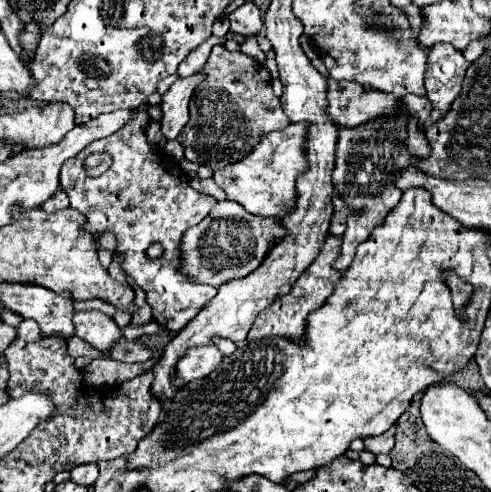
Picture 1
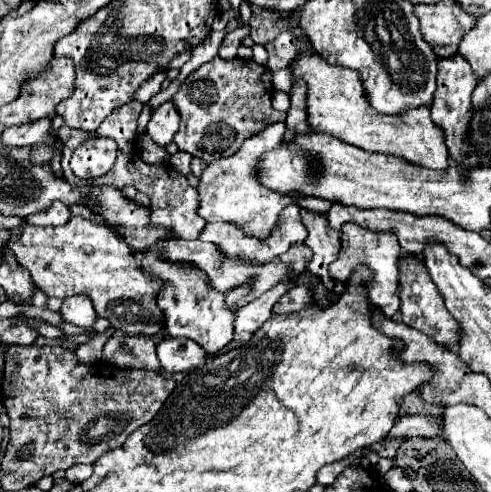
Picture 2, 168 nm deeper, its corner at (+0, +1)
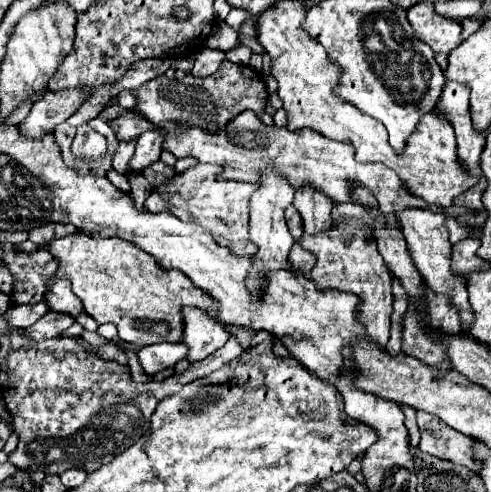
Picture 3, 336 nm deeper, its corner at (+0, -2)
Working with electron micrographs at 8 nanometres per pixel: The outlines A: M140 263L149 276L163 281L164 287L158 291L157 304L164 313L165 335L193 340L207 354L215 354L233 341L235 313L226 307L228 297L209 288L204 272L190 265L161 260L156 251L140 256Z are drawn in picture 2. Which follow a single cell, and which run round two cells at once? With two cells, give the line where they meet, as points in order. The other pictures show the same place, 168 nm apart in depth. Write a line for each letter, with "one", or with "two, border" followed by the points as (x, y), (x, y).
A: one

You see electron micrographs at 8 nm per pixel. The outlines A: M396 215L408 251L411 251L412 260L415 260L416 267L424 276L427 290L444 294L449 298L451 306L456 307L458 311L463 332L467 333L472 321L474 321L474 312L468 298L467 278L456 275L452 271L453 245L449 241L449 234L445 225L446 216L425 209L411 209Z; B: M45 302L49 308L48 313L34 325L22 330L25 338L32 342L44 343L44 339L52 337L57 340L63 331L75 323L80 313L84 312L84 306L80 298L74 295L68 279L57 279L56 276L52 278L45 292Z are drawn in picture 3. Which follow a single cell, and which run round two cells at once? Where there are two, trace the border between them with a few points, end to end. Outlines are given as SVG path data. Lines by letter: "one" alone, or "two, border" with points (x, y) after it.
A: one
B: two, border (49, 310), (69, 314), (75, 319)

